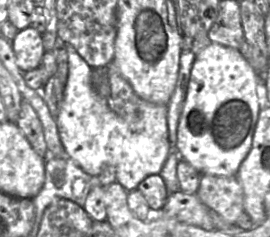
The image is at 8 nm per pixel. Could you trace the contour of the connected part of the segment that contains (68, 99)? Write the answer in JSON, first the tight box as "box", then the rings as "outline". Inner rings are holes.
{"box":[55,44,196,191],"outline":[[[66,44],[66,51],[68,78],[63,105],[55,120],[67,156],[91,176],[98,176],[104,168],[112,166],[118,183],[127,191],[137,189],[147,176],[160,174],[169,154],[177,151],[179,119],[196,55],[191,50],[181,52],[178,78],[168,106],[140,99],[140,108],[135,117],[120,117],[109,107],[109,99],[100,96],[93,87],[93,68],[71,44]]]}

